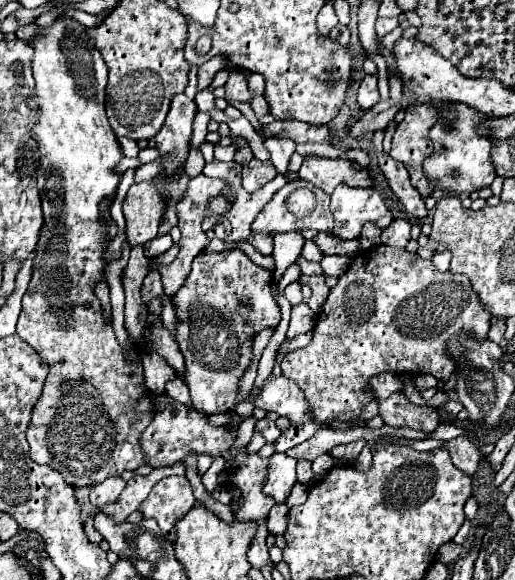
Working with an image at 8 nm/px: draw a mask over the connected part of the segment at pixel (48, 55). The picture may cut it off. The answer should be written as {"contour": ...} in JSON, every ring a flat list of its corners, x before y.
{"contour":[[66,18,66,20,56,20,50,28,44,28,40,30,42,36,32,40,30,44,34,46,34,60,32,60,32,72,34,72,34,80,36,80,36,88,34,88,34,96,28,100,28,106,32,108,40,108,40,120,38,124,34,126,34,138,38,138,38,144,40,144,40,166,38,166,38,190,40,190,40,196,42,196,42,210,44,210,44,226,40,230,40,238,38,238,38,244,36,244,36,250,34,250,34,268,32,268,32,278,30,278,30,284,28,284,28,290,22,298,22,312,20,312,20,318,18,318,18,330,16,334,26,340,50,366,50,372,48,372,48,378,44,382,44,390,42,390,42,396,38,398,34,410,32,410,32,418,30,418,30,424,28,424,28,430,26,430,26,440,28,440,28,446,30,446,30,458,38,464,48,464,52,466,52,470,64,474,64,480,70,484,70,486,94,486,96,482,102,482,104,478,110,478,110,476,120,476,124,470,136,470,140,466,144,466,144,450,140,450,140,434,144,430,144,426,148,426,148,422,152,422,152,416,156,416,156,412,152,410,152,392,148,392,146,388,146,378,144,378,144,366,142,366,142,360,128,360,126,354,124,354,124,348,118,344,118,338,114,334,114,328,112,328,112,318,104,318,104,310,102,310,102,304,94,292,96,284,100,282,108,282,106,280,106,268,110,264,110,260,104,256,106,250,108,250,108,242,110,242,110,236,108,236,108,222,104,222,104,218,100,216,100,204,102,200,106,198,112,198,114,190,118,188,120,180,122,180,122,174,116,172,116,164,124,158,124,152,122,152,122,146,118,144,118,138,116,134,112,132,110,124,108,124,108,118,106,118,106,108,104,108,104,102,106,102,106,82,108,82,108,68,106,68,106,62,104,58,98,54,98,50,94,48,94,42,88,38,86,34,86,28,82,24,76,24,72,18]]}

